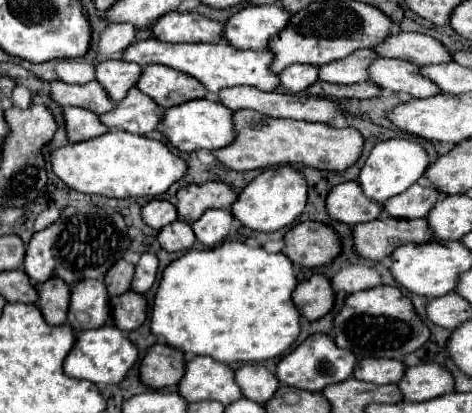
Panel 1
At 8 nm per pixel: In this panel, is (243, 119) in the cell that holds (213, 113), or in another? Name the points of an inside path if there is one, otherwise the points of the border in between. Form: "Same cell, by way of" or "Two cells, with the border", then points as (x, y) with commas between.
Two cells, with the border (213, 151), (219, 150), (220, 148), (224, 148), (224, 146), (229, 146), (234, 141), (235, 132), (234, 125), (232, 122), (233, 112)

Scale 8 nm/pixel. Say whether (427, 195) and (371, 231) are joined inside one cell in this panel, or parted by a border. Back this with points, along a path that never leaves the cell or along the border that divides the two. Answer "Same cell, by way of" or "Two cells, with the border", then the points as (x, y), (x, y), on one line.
Two cells, with the border (385, 215), (391, 216), (392, 218), (406, 220), (427, 217)

